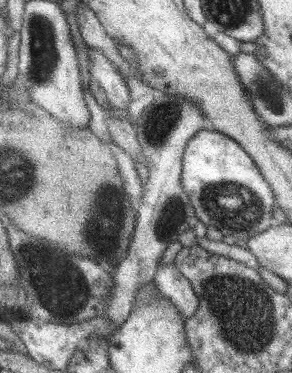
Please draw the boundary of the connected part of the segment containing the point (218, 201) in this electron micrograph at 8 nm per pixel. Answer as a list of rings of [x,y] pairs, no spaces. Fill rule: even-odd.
[[[212,129],[198,130],[186,142],[179,181],[183,191],[188,195],[194,217],[219,238],[234,237],[239,242],[248,240],[269,228],[270,219],[273,218],[272,207],[276,205],[275,196],[250,156],[230,137]]]

